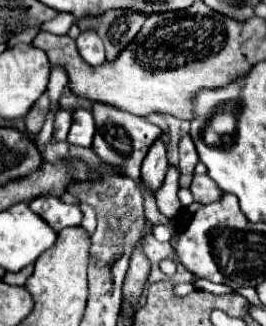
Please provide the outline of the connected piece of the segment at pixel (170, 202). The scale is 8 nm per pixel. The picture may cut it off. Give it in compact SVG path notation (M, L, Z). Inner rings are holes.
M170 166L166 172L166 178L164 178L164 184L156 192L158 210L168 218L174 218L178 214L178 210L182 208L182 204L178 200L178 178L180 178L178 168Z

